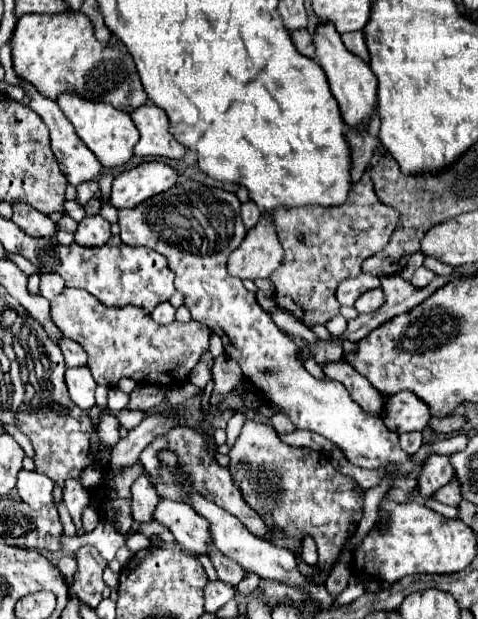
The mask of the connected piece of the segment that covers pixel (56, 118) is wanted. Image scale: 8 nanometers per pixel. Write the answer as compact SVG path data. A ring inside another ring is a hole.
M19 78L19 82L21 82L21 88L25 90L25 94L27 94L27 98L29 98L29 108L31 108L33 112L37 112L37 114L43 118L43 122L47 124L47 128L49 128L49 132L51 132L51 148L53 148L53 154L55 154L55 158L57 158L57 162L59 162L63 174L67 176L69 184L79 186L79 184L83 184L83 182L89 182L89 180L99 178L99 176L101 176L101 170L103 170L101 162L95 160L95 154L93 154L91 150L87 150L87 146L83 146L83 142L79 142L79 136L75 134L75 130L71 130L71 124L67 122L67 118L63 118L63 112L59 110L57 102L51 100L51 98L43 98L43 96L35 90L35 86L31 86L27 80Z

